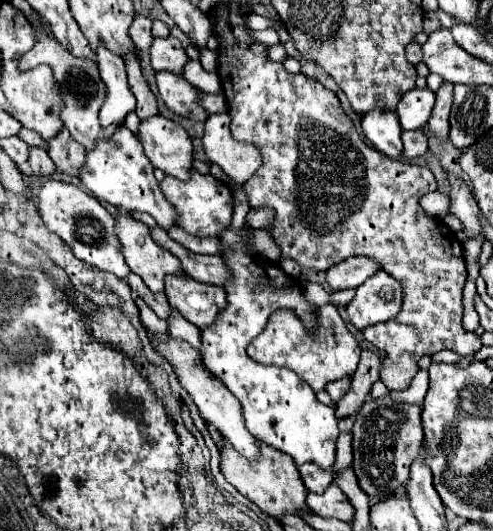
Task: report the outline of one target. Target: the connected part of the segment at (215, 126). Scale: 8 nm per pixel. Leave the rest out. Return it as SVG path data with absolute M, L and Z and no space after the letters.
M211 115L205 123L203 147L211 163L217 163L229 177L235 191L261 167L257 145L235 141L229 131L229 115Z

